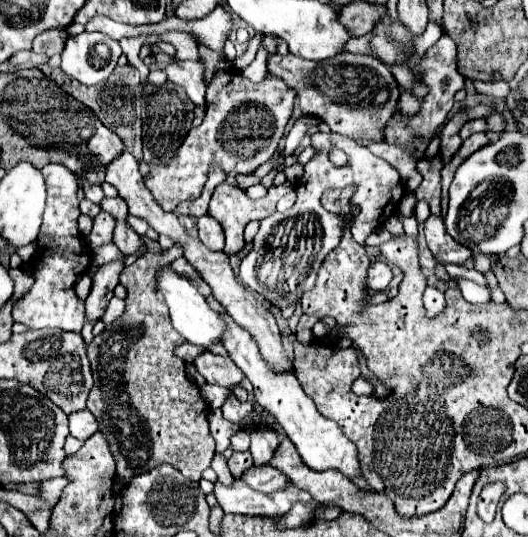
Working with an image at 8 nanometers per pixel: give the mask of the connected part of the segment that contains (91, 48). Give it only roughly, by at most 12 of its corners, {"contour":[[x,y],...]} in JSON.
{"contour":[[103,33],[67,39],[61,69],[83,85],[105,81],[121,55]]}

